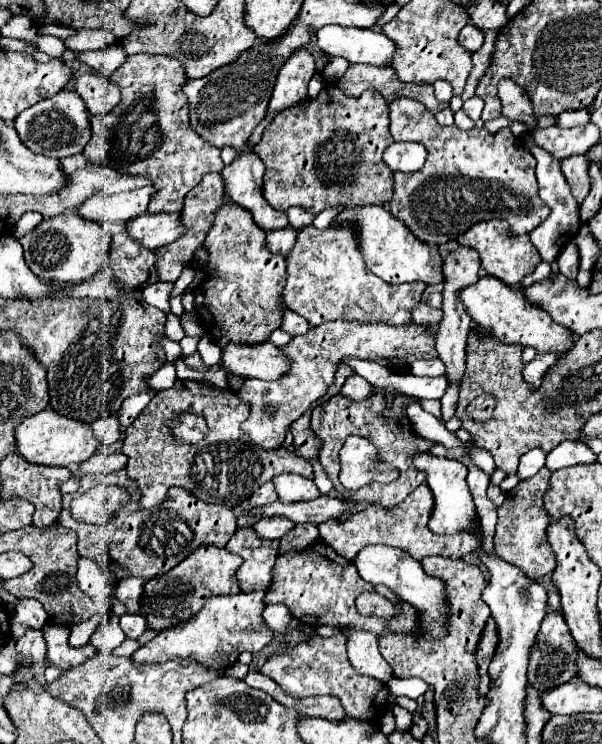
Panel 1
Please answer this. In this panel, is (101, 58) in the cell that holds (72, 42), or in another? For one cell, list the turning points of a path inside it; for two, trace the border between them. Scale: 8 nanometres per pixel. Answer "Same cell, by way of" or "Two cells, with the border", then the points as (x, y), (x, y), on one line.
Two cells, with the border (65, 48), (71, 49), (72, 51), (93, 51), (96, 49), (101, 49), (102, 47), (105, 47), (107, 44), (117, 42)

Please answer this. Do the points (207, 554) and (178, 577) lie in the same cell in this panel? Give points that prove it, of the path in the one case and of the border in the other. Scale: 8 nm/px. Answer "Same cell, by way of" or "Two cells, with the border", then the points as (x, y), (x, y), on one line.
Same cell, by way of (191, 563)

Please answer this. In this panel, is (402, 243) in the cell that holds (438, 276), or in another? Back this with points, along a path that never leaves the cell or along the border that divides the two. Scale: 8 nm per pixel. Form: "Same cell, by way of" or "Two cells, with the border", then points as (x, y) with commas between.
Same cell, by way of (431, 275)

